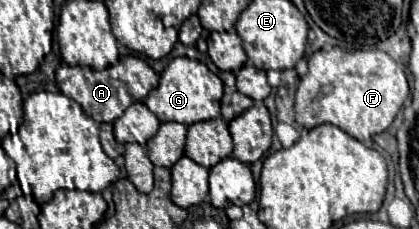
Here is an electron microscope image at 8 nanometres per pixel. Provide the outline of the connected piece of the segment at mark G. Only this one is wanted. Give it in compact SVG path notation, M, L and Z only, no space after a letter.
M188 56L174 58L160 76L158 88L150 90L144 104L158 116L160 122L180 122L190 126L200 120L212 120L220 116L220 98L222 98L222 80L208 70L206 64L192 60Z

